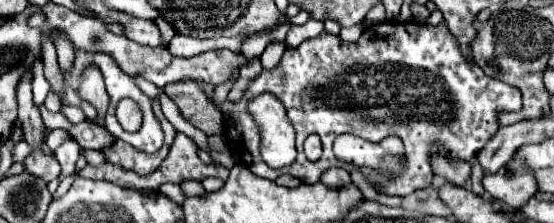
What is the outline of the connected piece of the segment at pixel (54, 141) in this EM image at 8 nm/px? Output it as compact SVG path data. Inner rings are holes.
M50 131L48 133L48 147L58 149L66 139L72 139L70 133L66 133L66 131Z

